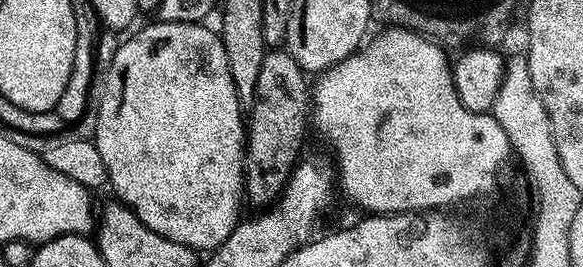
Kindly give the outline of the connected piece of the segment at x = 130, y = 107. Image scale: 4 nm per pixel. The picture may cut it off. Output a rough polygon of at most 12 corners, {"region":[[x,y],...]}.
{"region":[[205,23],[114,52],[92,139],[156,234],[219,248],[247,125]]}

